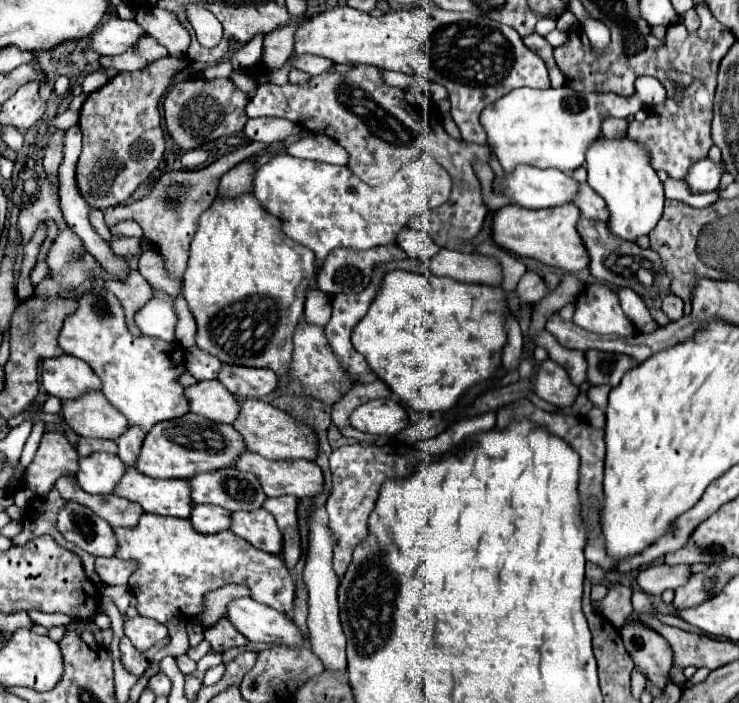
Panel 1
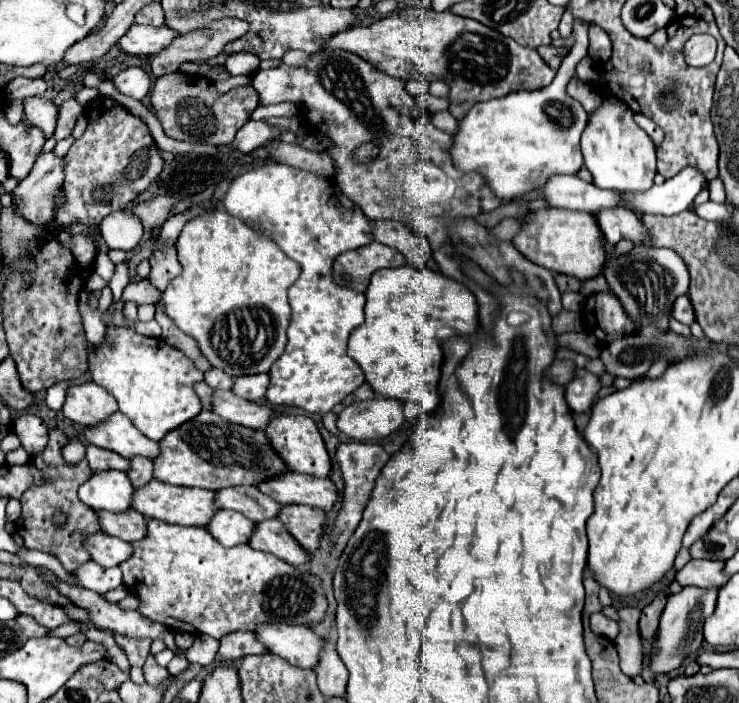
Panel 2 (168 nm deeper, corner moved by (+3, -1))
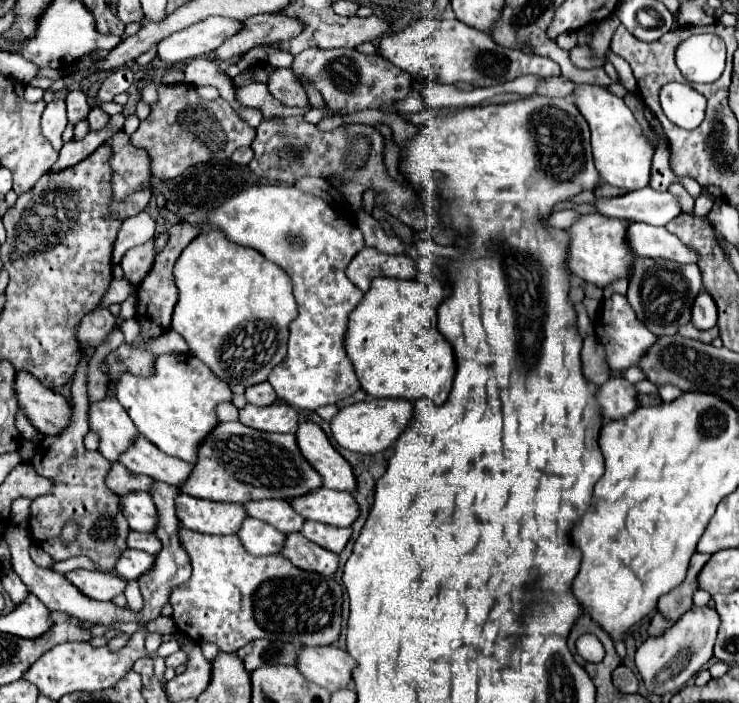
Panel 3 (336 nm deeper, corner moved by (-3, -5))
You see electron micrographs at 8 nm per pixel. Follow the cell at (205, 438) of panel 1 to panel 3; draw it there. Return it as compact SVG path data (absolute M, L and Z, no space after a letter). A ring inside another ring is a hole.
M233 421L217 423L199 443L193 471L179 491L211 501L245 503L251 499L291 499L317 487L321 487L321 477L301 455L295 435L265 433Z

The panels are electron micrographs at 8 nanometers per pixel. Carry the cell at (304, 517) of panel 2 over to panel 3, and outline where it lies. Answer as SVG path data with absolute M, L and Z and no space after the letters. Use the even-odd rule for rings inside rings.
M305 521L301 533L331 553L341 553L351 537L351 527L333 527L319 521Z

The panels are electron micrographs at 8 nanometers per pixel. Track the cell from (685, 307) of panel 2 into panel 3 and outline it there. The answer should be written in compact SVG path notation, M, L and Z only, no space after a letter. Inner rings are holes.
M701 291L693 303L691 311L691 323L699 329L711 329L717 323L717 307L713 305L711 295L707 291Z

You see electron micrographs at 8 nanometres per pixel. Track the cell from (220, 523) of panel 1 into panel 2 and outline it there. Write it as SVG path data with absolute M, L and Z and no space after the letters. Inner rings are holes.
M221 509L211 519L207 529L223 547L235 547L235 545L249 543L255 531L255 523L237 511Z

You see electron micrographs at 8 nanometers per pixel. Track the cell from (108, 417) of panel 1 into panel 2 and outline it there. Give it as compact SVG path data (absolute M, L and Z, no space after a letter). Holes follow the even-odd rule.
M115 413L97 427L85 429L85 437L89 443L115 451L125 459L141 455L153 461L159 457L159 443L147 439L123 413Z

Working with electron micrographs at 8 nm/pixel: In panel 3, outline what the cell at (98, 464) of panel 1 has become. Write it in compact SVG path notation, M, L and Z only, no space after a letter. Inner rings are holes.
M133 491L133 493L121 495L119 505L121 505L121 511L123 511L125 519L129 521L131 529L153 533L153 527L157 523L157 511L155 511L155 505L153 505L149 493Z

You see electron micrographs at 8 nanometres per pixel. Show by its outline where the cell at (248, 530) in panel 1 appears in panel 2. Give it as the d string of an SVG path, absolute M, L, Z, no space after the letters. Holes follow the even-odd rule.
M267 519L257 523L255 535L251 537L251 547L257 551L273 553L275 557L291 563L291 565L305 565L311 561L309 551L303 551L295 537L285 529L279 519Z

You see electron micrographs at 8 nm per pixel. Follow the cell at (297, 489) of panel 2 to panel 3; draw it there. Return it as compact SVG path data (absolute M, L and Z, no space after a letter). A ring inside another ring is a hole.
M319 487L307 495L293 497L289 503L301 517L323 521L335 527L349 527L359 515L359 505L351 493L325 487Z

